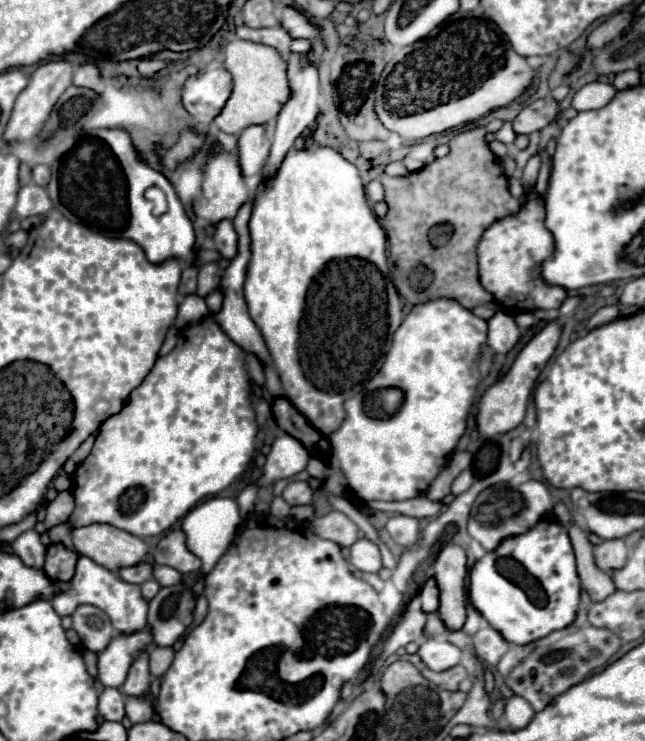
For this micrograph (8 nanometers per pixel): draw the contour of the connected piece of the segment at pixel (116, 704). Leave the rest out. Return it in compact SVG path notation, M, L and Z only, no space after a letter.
M105 688L99 696L99 714L103 720L125 718L125 694L117 688Z

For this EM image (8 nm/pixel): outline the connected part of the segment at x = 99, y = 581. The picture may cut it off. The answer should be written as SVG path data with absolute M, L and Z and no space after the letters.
M79 556L73 580L67 586L63 586L55 596L51 596L49 602L53 604L53 608L59 616L73 614L75 608L81 604L97 606L111 618L115 630L123 632L123 634L133 634L147 626L147 602L141 596L141 588L135 588L133 584L129 584L125 580L113 580L113 574L107 574L105 568L101 568L87 556Z

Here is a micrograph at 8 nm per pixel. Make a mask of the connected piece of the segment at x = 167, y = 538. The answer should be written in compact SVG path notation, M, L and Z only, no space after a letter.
M171 530L167 532L161 542L157 544L153 558L157 564L171 566L185 574L185 570L199 570L199 560L195 554L191 554L183 542L183 530Z

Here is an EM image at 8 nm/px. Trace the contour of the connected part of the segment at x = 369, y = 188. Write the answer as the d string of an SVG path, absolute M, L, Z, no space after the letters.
M379 180L369 182L369 184L365 186L365 194L367 194L367 200L369 200L371 204L381 202L381 200L383 200L383 186L381 186L381 182L379 182Z

